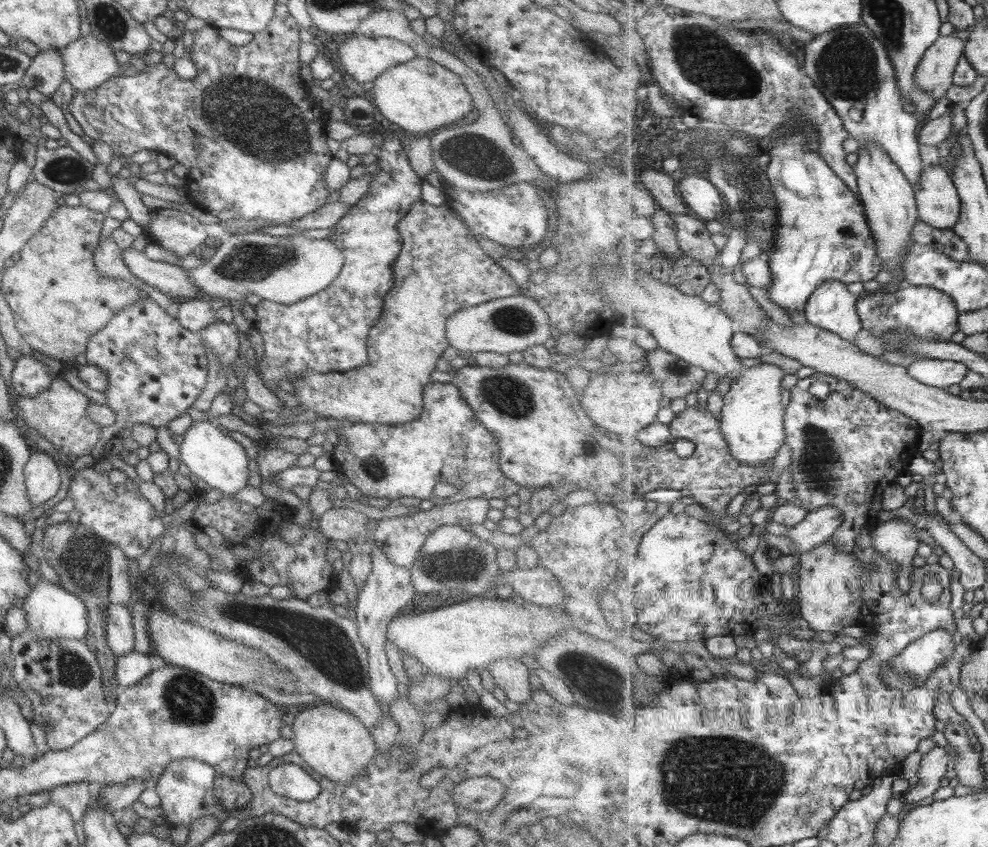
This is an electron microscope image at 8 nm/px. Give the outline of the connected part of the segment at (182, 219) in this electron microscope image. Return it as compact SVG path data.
M149 209L149 222L143 235L152 245L159 245L178 260L197 253L203 244L205 225L179 210Z

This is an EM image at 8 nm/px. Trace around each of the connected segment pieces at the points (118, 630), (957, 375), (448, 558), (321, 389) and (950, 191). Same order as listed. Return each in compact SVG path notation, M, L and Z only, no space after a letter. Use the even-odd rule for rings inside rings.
M108 603L105 642L116 656L121 656L133 648L132 621L135 615L130 604L116 605Z
M920 359L910 364L909 375L932 387L947 389L951 384L959 384L969 368L963 362L953 360Z
M457 525L434 528L426 536L413 564L407 570L411 586L419 597L436 592L460 598L490 595L490 586L501 571L496 563L496 547Z
M420 200L415 204L409 206L409 211L405 214L403 219L399 220L399 223L395 225L395 232L397 236L401 238L401 249L399 250L398 256L393 262L393 278L395 278L395 284L393 288L389 290L389 296L385 296L385 302L383 302L383 310L381 310L381 318L377 320L377 324L369 330L369 336L367 336L367 366L351 369L347 372L330 372L325 376L303 376L298 379L293 379L288 383L287 388L294 395L296 401L298 402L298 410L306 410L307 412L313 412L316 416L333 420L339 420L342 424L343 422L349 422L351 424L383 424L383 425L393 425L405 424L415 420L422 411L422 390L423 387L431 382L429 374L433 372L435 362L440 359L443 351L447 349L448 342L445 338L445 321L454 312L461 310L462 308L477 306L477 304L483 304L484 302L489 302L495 299L503 299L509 296L514 296L519 294L519 288L516 286L515 282L509 276L508 272L502 267L499 267L495 261L491 260L489 256L486 256L479 245L477 245L477 240L475 237L471 236L469 230L465 228L464 224L453 214L445 208L445 205L441 206L429 206Z
M943 165L925 166L915 189L920 221L941 230L959 224L963 208L960 193Z

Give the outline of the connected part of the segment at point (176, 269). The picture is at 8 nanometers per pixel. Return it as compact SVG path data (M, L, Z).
M125 249L121 251L121 260L129 274L144 284L153 288L167 298L174 301L187 301L197 298L205 298L199 292L197 286L193 286L183 268L178 264L167 264L165 262L153 262L146 258L143 251Z

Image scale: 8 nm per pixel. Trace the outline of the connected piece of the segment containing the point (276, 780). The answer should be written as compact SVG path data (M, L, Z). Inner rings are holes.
M289 763L273 768L268 773L267 784L271 792L282 794L285 800L313 800L320 791L320 786L306 770Z

